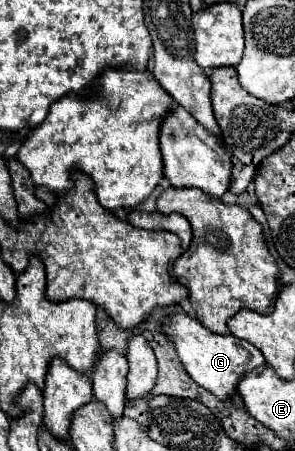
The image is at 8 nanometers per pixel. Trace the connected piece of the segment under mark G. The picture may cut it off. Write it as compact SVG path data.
M176 314L164 320L164 332L174 342L176 352L190 378L210 390L218 400L230 400L236 394L236 386L246 376L246 372L266 364L264 356L250 342L234 338L232 334L218 336L206 330L196 318L190 318L188 314Z

